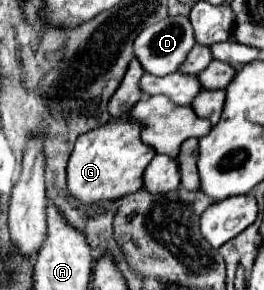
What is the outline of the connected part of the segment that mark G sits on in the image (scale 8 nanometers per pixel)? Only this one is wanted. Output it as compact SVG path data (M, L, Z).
M119 118L107 122L87 134L77 138L75 150L67 166L67 186L69 192L85 202L107 202L117 200L125 194L133 194L143 188L143 172L155 156L155 150L141 140L141 122L135 118Z

